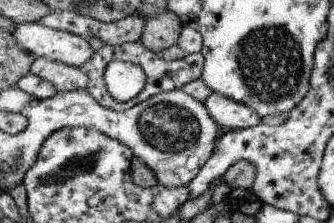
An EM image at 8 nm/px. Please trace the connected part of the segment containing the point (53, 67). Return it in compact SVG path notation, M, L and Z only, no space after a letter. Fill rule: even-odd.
M33 58L30 72L49 82L58 92L74 92L88 88L88 75L81 68L72 68L46 58Z

